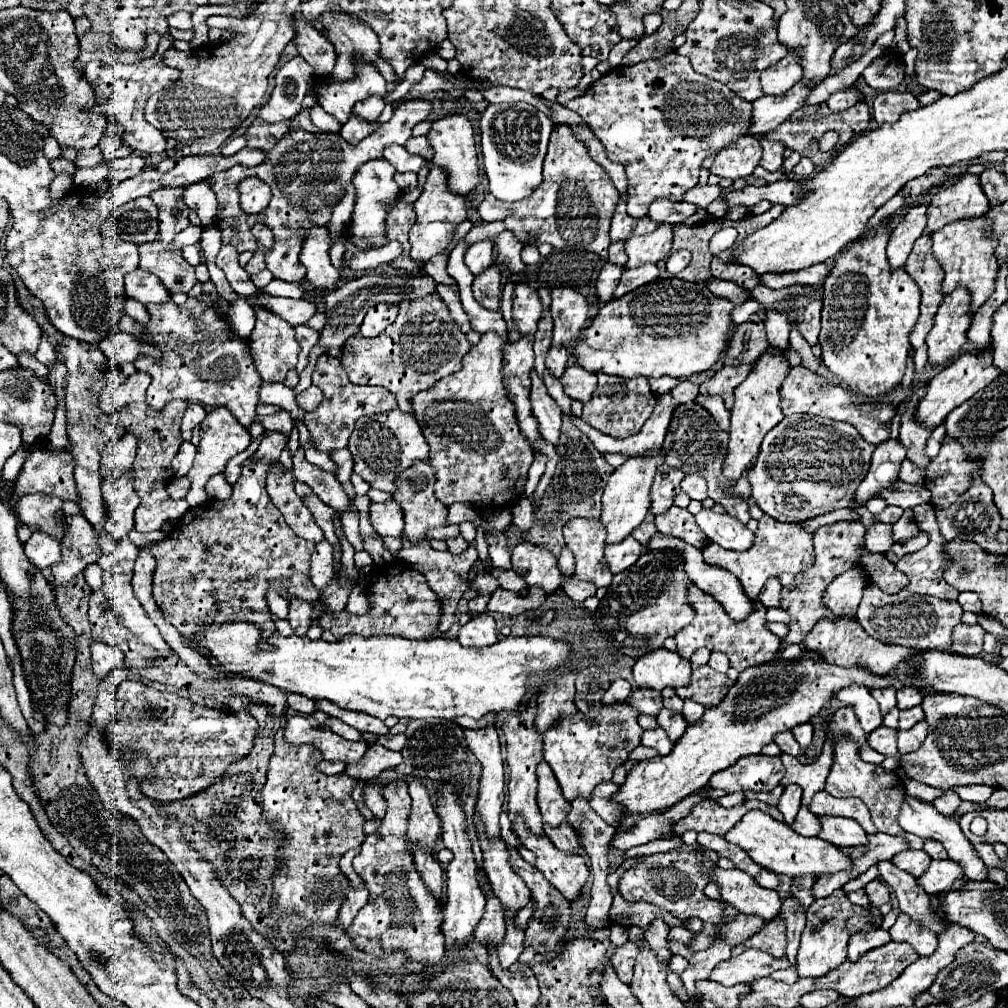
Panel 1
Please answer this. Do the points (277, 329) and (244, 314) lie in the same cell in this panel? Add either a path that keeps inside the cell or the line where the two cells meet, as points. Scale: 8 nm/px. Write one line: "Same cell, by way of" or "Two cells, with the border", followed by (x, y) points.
Two cells, with the border (247, 340), (250, 336), (250, 333), (252, 333), (252, 331), (254, 330), (256, 324), (255, 307)

